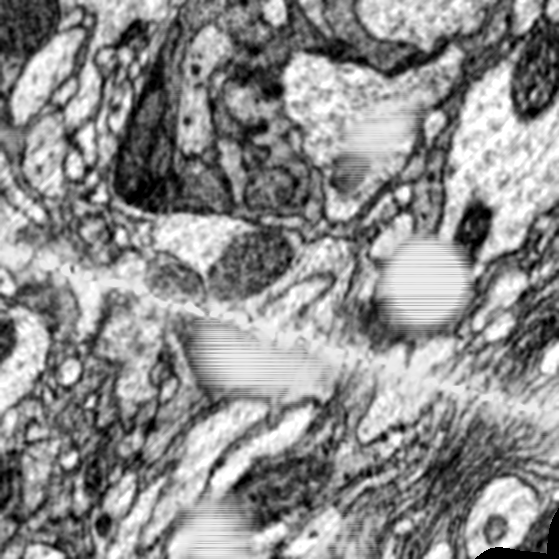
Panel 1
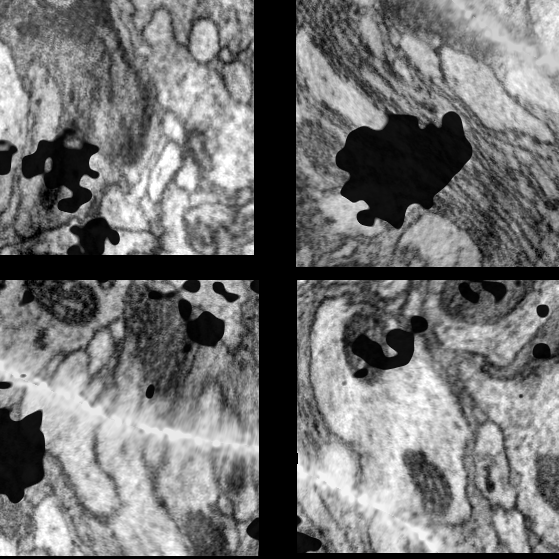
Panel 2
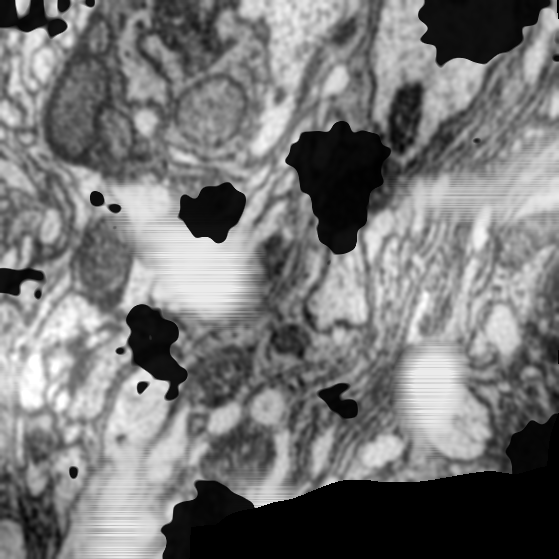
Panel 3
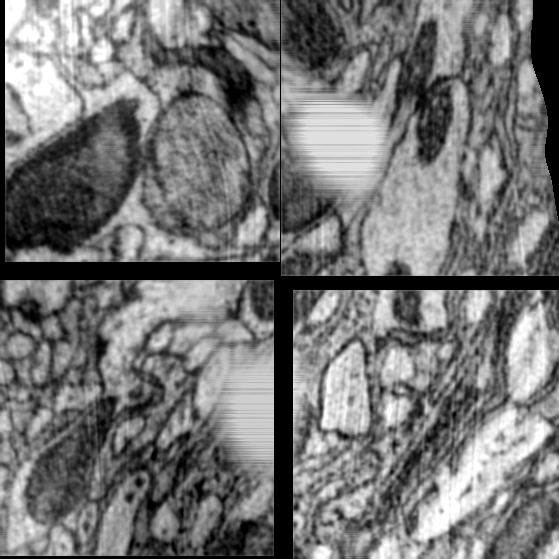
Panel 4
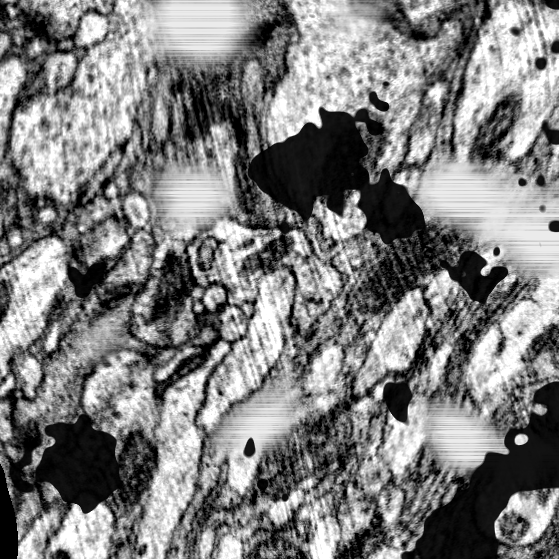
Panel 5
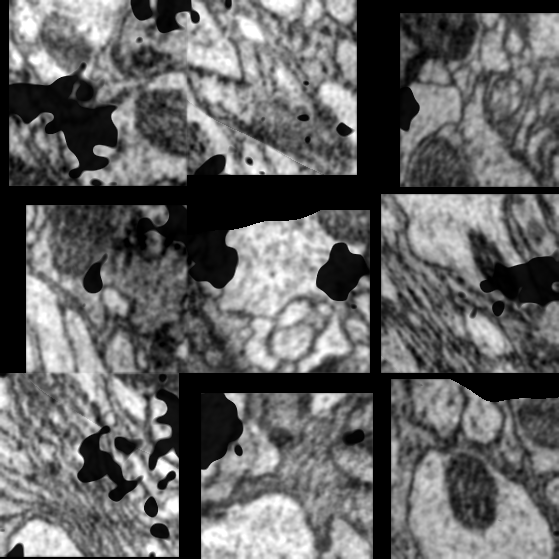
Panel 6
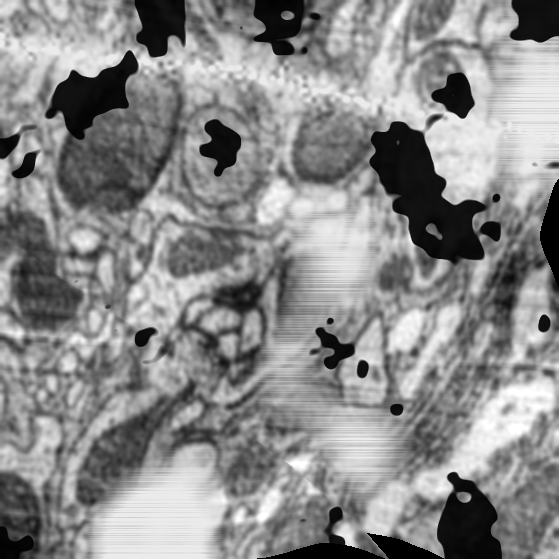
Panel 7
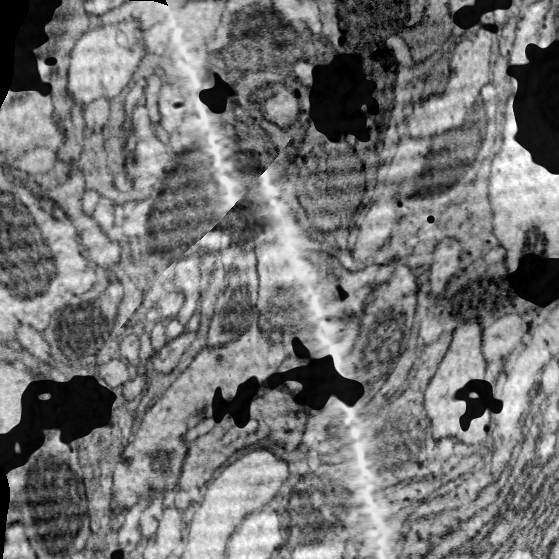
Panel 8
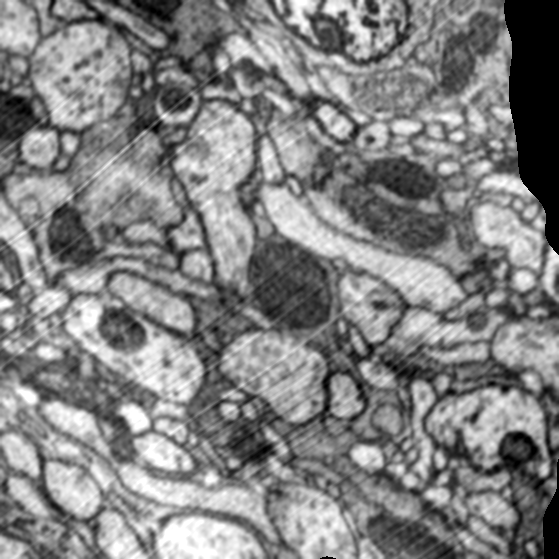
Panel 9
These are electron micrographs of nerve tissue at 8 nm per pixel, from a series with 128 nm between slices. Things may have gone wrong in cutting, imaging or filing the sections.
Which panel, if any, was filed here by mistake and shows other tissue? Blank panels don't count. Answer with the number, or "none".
9

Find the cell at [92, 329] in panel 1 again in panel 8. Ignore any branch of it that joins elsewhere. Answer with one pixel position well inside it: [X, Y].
[130, 344]

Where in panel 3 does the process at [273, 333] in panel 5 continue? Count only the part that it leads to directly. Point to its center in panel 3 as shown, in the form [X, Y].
[141, 412]

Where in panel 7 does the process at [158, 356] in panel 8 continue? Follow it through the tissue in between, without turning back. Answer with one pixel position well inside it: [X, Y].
[115, 348]

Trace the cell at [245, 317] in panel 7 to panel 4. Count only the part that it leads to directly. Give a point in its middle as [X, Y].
[213, 375]

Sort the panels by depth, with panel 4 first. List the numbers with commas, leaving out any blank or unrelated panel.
4, 7, 8, 3, 1, 6, 2, 5

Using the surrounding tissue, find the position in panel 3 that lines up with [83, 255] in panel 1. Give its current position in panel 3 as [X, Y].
[38, 188]

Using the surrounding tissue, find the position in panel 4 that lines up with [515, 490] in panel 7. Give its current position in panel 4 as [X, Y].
[503, 513]

